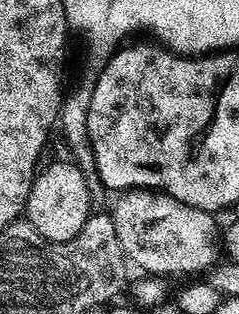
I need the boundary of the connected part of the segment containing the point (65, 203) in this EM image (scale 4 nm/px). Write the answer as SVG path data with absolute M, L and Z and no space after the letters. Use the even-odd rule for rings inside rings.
M56 161L35 174L34 184L26 198L24 219L33 225L40 237L57 243L72 241L72 237L84 229L91 214L90 187L86 184L85 173L76 164Z

